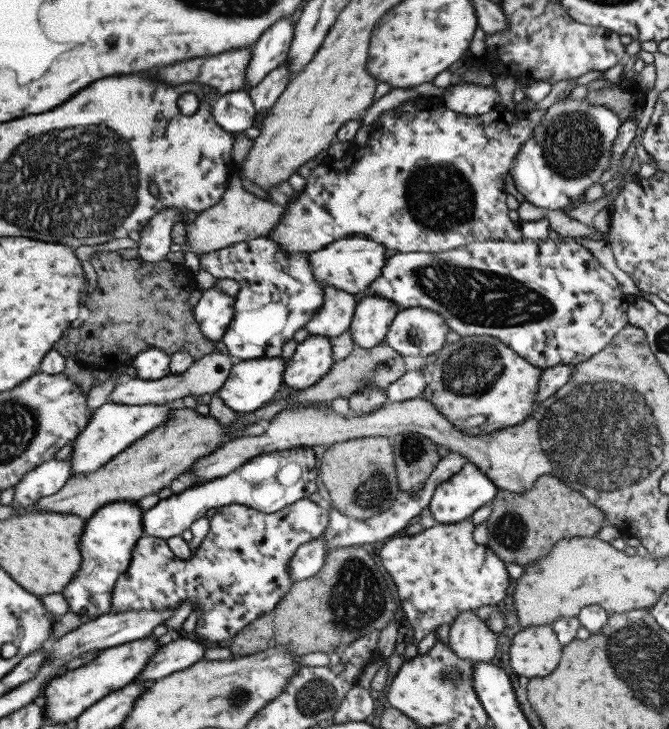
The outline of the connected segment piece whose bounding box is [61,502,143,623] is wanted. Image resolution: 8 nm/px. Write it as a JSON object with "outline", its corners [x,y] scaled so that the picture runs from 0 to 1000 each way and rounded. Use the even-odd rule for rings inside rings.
{"outline":[[[167,689],[135,709],[117,749],[123,757],[123,779],[91,812],[105,840],[124,855],[141,852],[166,840],[167,808],[176,791],[193,778],[197,757],[212,737],[214,701],[205,689]]]}

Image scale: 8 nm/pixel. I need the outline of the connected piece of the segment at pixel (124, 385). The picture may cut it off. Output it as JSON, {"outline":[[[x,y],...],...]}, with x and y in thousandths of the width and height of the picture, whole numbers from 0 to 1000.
{"outline":[[[323,480],[288,495],[286,503],[272,513],[254,513],[236,521],[188,517],[170,531],[161,545],[161,551],[188,553],[190,556],[239,556],[262,551],[262,549],[268,551],[278,543],[294,546],[303,540],[323,540],[339,523],[350,495],[351,492],[344,486],[332,486],[332,483]]]}

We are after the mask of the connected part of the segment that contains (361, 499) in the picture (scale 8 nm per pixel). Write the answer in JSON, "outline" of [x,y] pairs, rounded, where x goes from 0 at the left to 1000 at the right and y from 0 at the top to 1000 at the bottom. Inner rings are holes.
{"outline":[[[559,598],[522,602],[490,610],[481,623],[475,647],[480,672],[505,702],[547,713],[580,698],[596,678],[595,656],[583,599]]]}

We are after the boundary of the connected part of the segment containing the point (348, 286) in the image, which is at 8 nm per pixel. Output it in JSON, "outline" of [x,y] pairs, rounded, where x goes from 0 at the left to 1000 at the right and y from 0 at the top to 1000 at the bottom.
{"outline":[[[531,321],[531,324],[502,329],[481,343],[462,347],[459,354],[463,357],[463,369],[466,369],[471,385],[481,394],[493,391],[520,403],[543,406],[559,384],[570,377],[577,364],[575,344],[574,336],[553,329],[543,321]]]}

